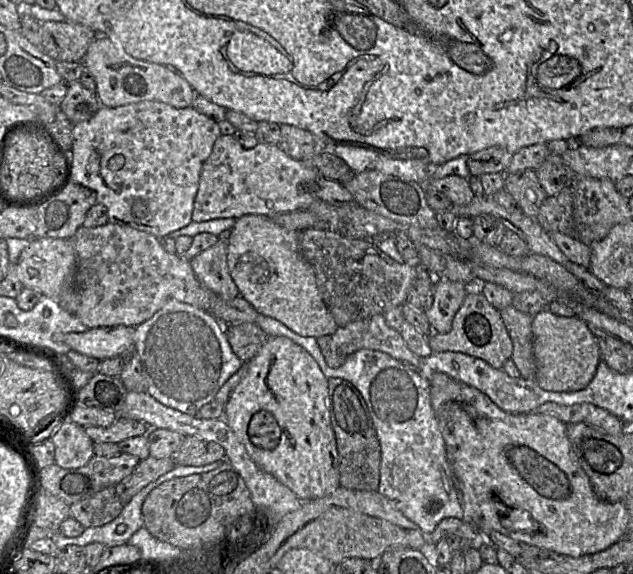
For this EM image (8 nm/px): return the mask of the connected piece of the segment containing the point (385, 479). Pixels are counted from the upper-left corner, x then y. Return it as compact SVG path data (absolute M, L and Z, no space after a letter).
M262 314L258 315L255 324L269 337L285 336L303 347L328 379L345 379L360 391L380 443L380 481L377 492L393 501L397 509L426 536L445 518L464 519L463 508L452 482L445 442L431 403L431 386L418 370L408 367L408 362L371 349L360 349L350 354L341 366L331 368L324 359L317 338L300 336L280 321Z

